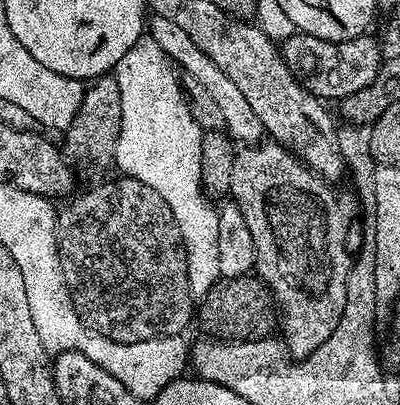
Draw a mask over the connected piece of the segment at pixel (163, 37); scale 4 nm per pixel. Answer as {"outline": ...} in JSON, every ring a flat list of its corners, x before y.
{"outline":[[153,16,148,21,147,32,148,35,155,38,155,42,159,42,163,54,167,54,182,73,185,71,189,75,188,79,192,83,203,86,203,90,207,90,207,94,211,94,211,99,217,103,219,110,223,113,224,131,238,145,252,146,262,143,265,127,263,122,259,122,259,118,253,118,254,111,247,103,247,98,243,98,243,94,236,88,235,82,231,82,231,78,227,78,227,74,223,74,223,70,219,70,219,66,215,66,215,62,211,62,211,58,207,58,207,54,203,54,203,50,199,50,199,46,195,46,195,42,191,42,191,37,177,23,162,16]]}

